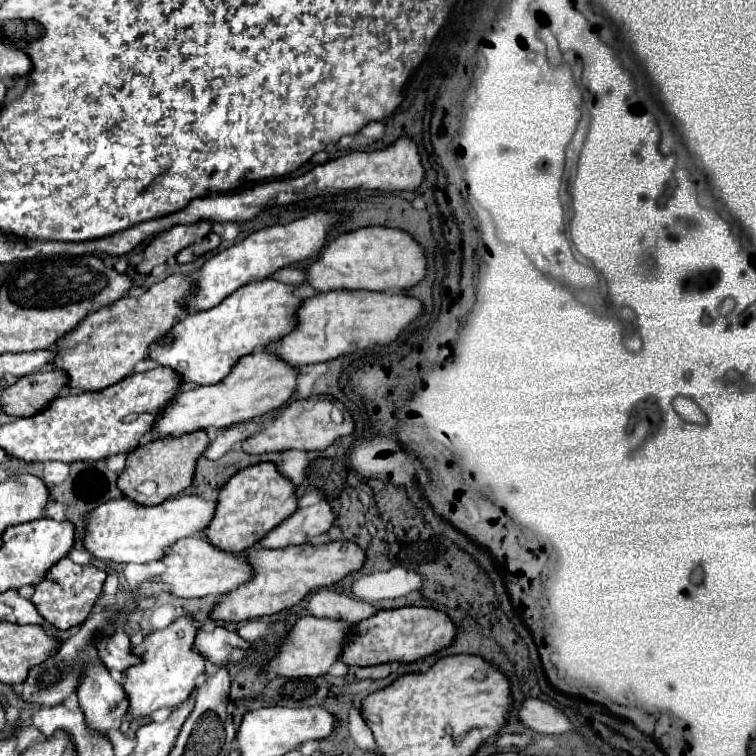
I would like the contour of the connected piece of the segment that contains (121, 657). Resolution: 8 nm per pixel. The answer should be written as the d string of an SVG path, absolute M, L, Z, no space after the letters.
M116 632L114 636L110 638L98 638L100 644L98 644L98 658L102 658L102 664L108 668L108 670L126 670L134 664L138 664L140 660L132 654L132 648L130 648L130 640L124 632Z

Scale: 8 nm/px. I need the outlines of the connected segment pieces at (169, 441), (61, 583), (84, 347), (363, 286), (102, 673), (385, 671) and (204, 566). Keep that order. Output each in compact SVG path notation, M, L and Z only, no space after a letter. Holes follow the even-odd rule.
M204 430L198 432L190 432L184 436L168 436L162 440L154 440L148 446L140 444L138 448L134 448L128 458L126 458L126 466L118 478L118 488L120 492L130 498L132 502L140 504L140 506L148 506L148 504L160 504L164 500L168 500L170 496L176 496L178 492L182 492L184 488L190 486L192 476L194 476L194 466L196 460L202 456L202 452L206 450L206 446L210 444L210 438ZM146 480L156 482L156 492L154 496L146 496L138 492L138 486Z
M62 558L46 574L48 574L46 580L34 584L34 594L30 598L36 604L38 612L56 630L68 630L72 626L82 624L88 618L94 602L98 600L98 596L102 592L102 584L106 580L106 572L94 568L92 564L80 566L80 564L74 564L70 558Z
M168 276L166 280L148 288L140 298L128 304L128 296L118 302L88 314L72 334L60 338L54 346L58 346L58 358L54 360L54 368L64 370L68 376L68 388L80 392L92 392L108 388L116 384L124 376L132 374L136 362L146 358L150 344L168 334L168 330L178 322L184 314L184 306L180 300L190 294L192 284L184 280L184 276Z
M366 226L338 234L324 246L324 254L308 262L304 268L304 282L316 292L326 290L378 290L400 292L418 284L424 278L426 260L422 248L404 230Z
M102 664L86 670L76 696L92 730L106 734L110 728L120 728L128 710L126 694Z
M378 664L378 666L368 666L368 668L356 668L354 676L358 680L364 680L364 678L370 678L370 680L380 680L380 678L386 678L390 674L390 664Z
M190 536L174 542L170 550L162 556L166 570L158 574L158 582L168 586L168 592L178 598L202 598L202 596L222 596L240 584L248 582L252 576L252 568L246 564L240 554L216 550L202 536Z

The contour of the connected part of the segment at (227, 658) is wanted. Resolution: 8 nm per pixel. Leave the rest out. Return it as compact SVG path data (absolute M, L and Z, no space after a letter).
M216 626L212 632L200 630L194 638L194 648L212 664L238 662L246 656L250 644L242 640L236 632L230 632L222 626Z

